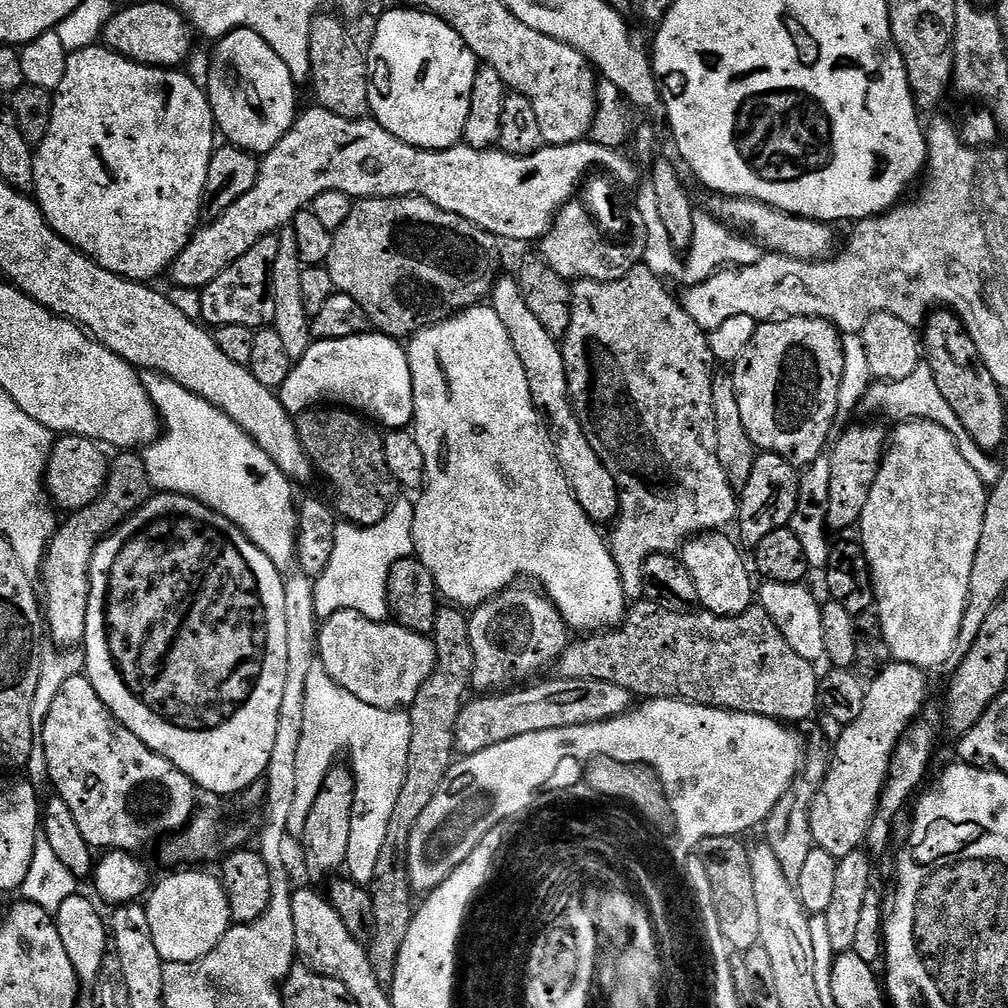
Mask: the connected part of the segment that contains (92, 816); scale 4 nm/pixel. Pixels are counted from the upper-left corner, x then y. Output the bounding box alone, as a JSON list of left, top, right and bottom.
[38,674,198,853]

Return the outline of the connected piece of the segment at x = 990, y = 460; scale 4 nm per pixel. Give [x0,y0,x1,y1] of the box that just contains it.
[862,362,1001,485]

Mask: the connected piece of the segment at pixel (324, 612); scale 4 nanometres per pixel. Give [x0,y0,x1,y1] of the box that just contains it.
[314,498,414,621]

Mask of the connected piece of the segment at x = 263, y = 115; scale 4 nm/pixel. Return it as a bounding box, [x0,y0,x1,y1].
[206,28,298,154]

